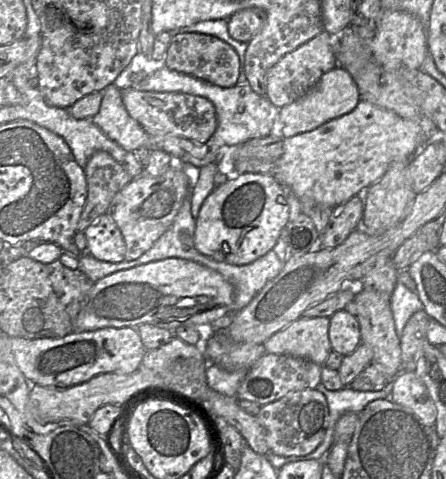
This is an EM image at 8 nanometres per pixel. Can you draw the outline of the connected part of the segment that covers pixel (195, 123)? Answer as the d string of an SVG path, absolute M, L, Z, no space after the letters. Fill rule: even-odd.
M133 87L121 90L121 97L129 116L149 136L173 135L205 144L216 131L215 107L204 97L175 92L142 91Z

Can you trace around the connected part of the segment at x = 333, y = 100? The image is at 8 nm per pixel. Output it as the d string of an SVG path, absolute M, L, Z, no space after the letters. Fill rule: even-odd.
M337 66L336 68L323 74L317 84L307 94L298 100L280 108L277 127L273 135L281 135L285 139L304 132L309 132L328 122L329 120L338 118L351 112L355 109L359 101L360 96L355 81L345 69Z

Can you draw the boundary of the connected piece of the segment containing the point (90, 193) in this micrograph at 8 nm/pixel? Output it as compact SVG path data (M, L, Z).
M105 151L95 152L87 161L84 171L87 198L77 224L77 232L84 232L105 214L114 196L133 179L123 164Z

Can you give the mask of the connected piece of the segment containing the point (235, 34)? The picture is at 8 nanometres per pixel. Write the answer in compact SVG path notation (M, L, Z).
M251 7L240 10L228 19L228 33L233 39L248 43L263 27L266 11Z

